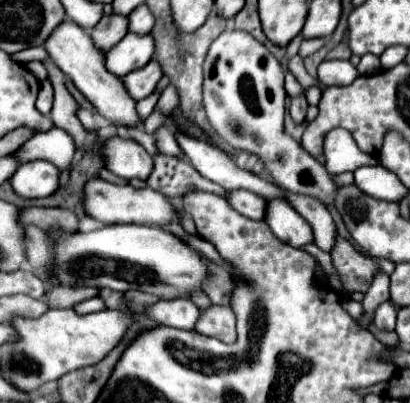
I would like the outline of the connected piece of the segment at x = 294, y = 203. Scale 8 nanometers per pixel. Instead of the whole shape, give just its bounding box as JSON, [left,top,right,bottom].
[282,188,336,252]

